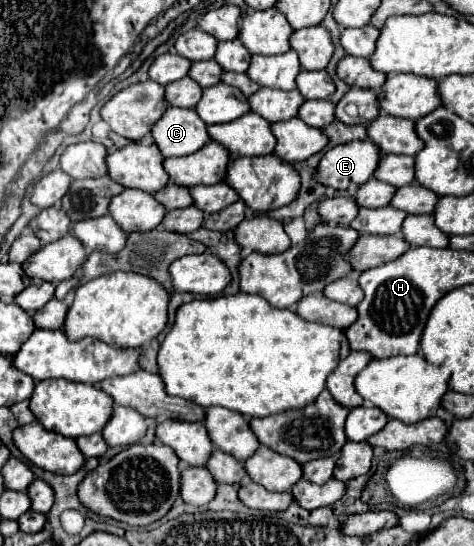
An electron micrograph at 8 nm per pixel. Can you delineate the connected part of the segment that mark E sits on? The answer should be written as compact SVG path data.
M354 140L350 144L338 144L320 160L314 180L334 190L356 190L372 178L374 166L380 162L380 150L370 146L370 140Z

